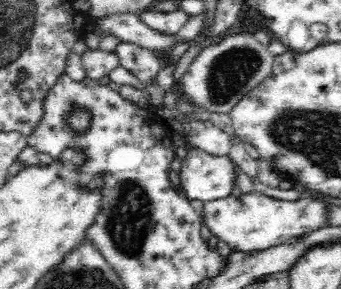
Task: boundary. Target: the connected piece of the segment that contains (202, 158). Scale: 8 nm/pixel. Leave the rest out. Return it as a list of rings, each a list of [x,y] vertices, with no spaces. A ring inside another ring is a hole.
[[[188,146],[189,154],[182,159],[181,169],[178,172],[180,188],[185,191],[185,196],[190,200],[201,200],[203,203],[227,197],[234,190],[234,182],[238,174],[234,172],[232,159],[222,155],[210,155],[206,152],[193,152]]]

